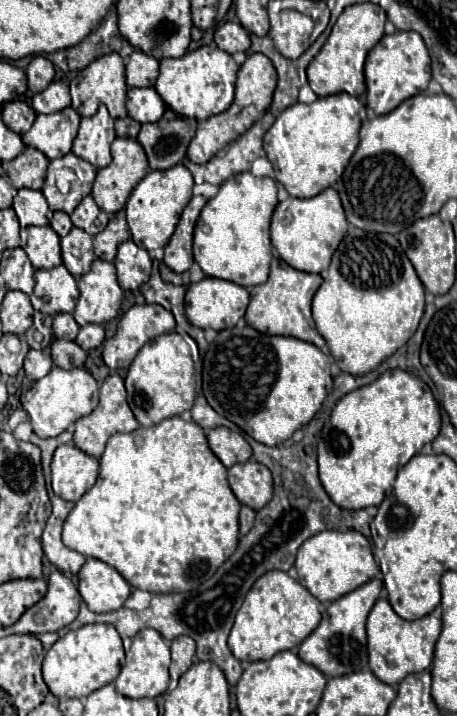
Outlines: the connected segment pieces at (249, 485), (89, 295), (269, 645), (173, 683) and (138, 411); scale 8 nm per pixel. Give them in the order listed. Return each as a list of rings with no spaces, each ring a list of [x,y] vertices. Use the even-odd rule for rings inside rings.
[[[257,460],[233,464],[229,468],[229,486],[237,500],[253,510],[263,508],[273,496],[271,472]]]
[[[95,258],[93,264],[91,264],[91,270],[79,278],[77,286],[79,286],[81,296],[79,296],[77,308],[75,308],[75,322],[79,326],[85,326],[85,324],[105,324],[105,322],[113,320],[119,314],[121,300],[123,300],[123,290],[117,284],[113,262],[105,262],[105,260]]]
[[[271,570],[263,574],[247,592],[229,634],[229,648],[233,656],[241,662],[269,660],[281,650],[297,648],[315,630],[319,620],[321,602],[289,574],[281,570]]]
[[[177,636],[171,642],[171,664],[169,667],[170,682],[168,691],[172,691],[177,687],[179,678],[189,670],[189,666],[193,664],[193,656],[195,656],[195,640],[191,640],[189,636]]]
[[[167,332],[147,342],[129,366],[127,378],[127,402],[141,426],[159,424],[165,418],[179,416],[189,410],[197,395],[195,366],[200,360],[197,343],[187,334]]]

